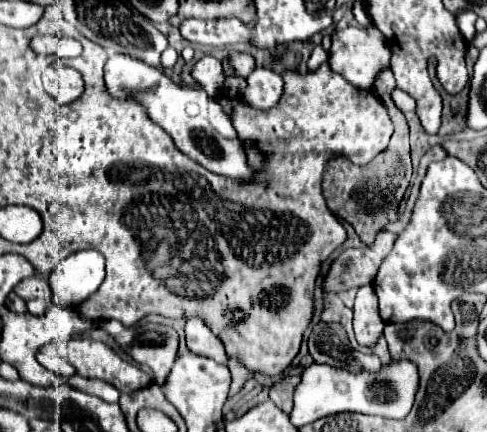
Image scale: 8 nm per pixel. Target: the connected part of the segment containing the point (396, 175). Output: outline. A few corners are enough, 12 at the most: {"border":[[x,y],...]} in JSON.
{"border":[[408,140],[322,176],[328,208],[364,244],[396,220],[412,176]]}

